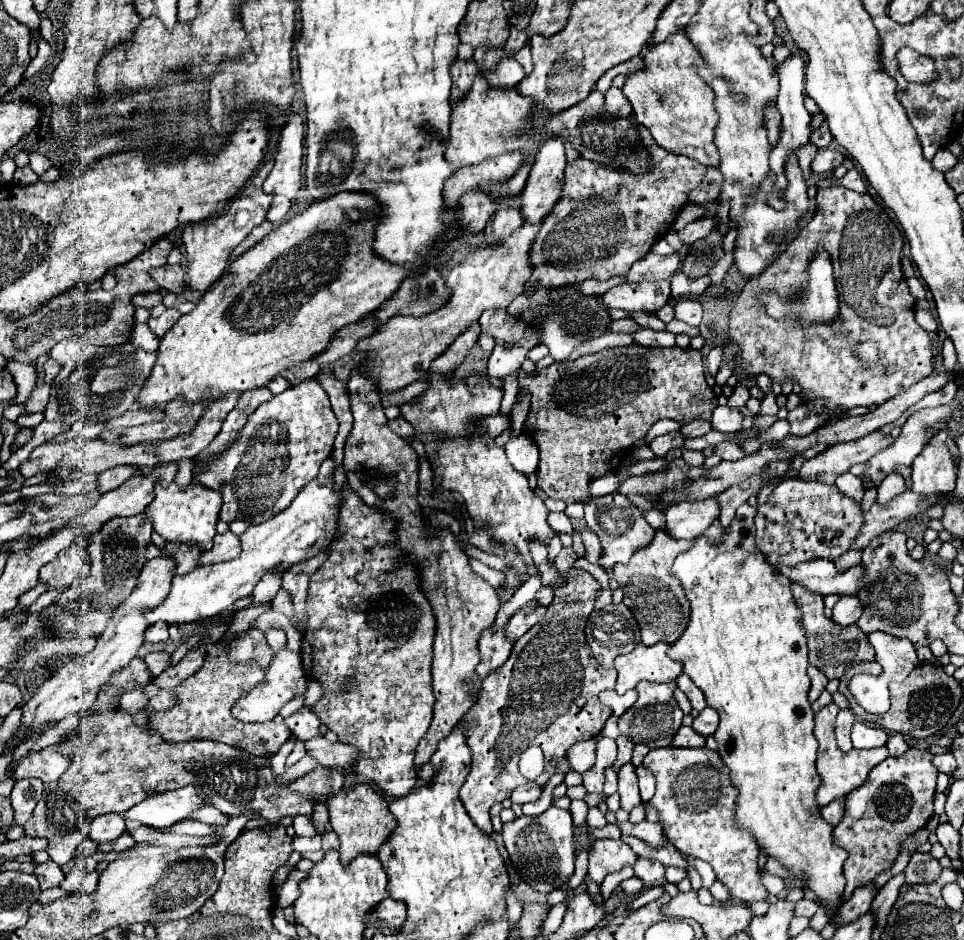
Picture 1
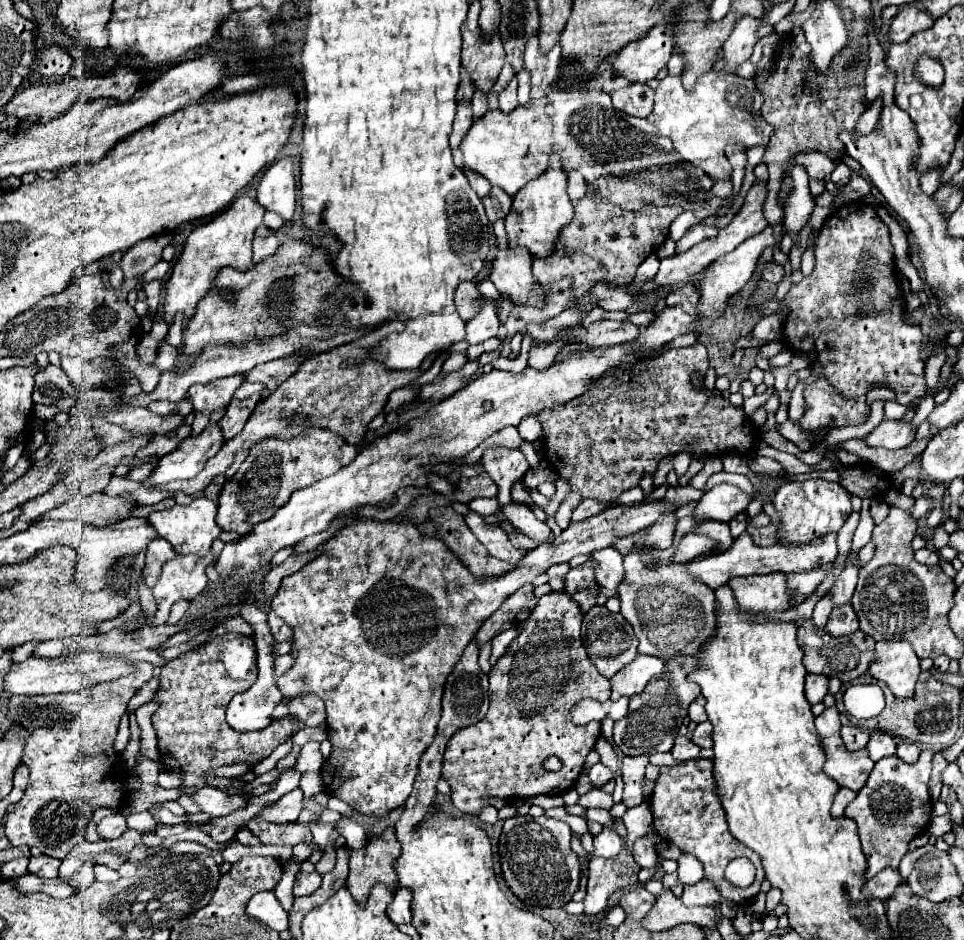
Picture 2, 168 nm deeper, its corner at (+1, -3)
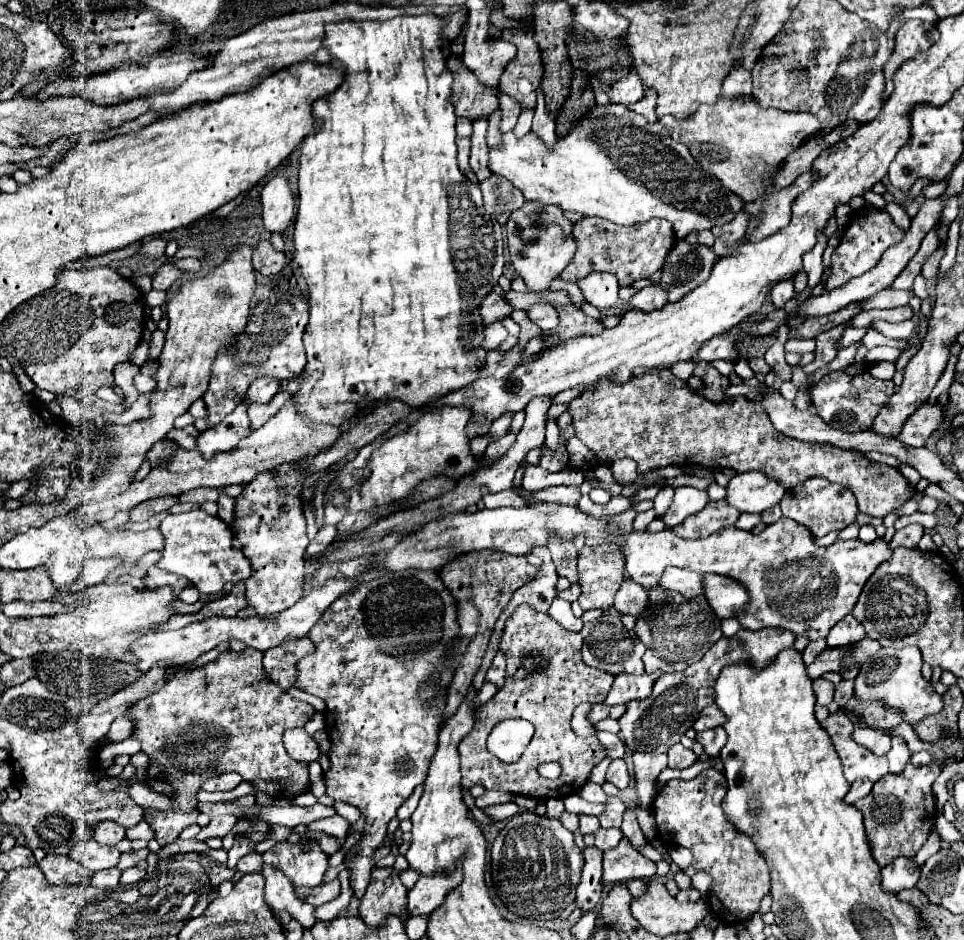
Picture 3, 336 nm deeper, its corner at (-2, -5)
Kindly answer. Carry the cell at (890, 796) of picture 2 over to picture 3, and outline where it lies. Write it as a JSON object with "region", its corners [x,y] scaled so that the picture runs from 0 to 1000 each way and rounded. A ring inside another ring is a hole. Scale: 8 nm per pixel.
{"region":[[[944,812],[938,822],[919,824],[917,829],[913,829],[907,835],[907,839],[900,848],[896,848],[892,854],[886,854],[886,859],[892,861],[896,867],[896,880],[898,880],[900,895],[905,899],[905,910],[913,922],[919,922],[923,916],[927,916],[927,912],[934,912],[934,910],[948,912],[950,905],[961,897],[961,890],[965,888],[965,884],[969,880],[969,873],[965,869],[971,869],[971,850],[967,844],[967,833],[975,824],[975,820],[977,820],[977,816],[973,812],[965,812],[959,816],[950,816]]]}

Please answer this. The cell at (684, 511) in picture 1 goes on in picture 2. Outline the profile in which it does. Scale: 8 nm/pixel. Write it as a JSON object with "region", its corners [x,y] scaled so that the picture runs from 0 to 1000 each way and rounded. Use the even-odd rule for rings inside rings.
{"region":[[[744,516],[735,524],[731,524],[723,539],[719,541],[719,550],[729,550],[729,552],[740,552],[740,554],[758,554],[765,546],[773,544],[777,537],[777,529],[760,518],[760,516]]]}

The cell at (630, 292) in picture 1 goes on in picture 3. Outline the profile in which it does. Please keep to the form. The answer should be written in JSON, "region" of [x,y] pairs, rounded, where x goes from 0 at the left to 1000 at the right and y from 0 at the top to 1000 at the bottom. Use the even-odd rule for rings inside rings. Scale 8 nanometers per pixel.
{"region":[[[612,290],[600,299],[608,320],[620,329],[633,329],[641,324],[641,297],[633,290]]]}

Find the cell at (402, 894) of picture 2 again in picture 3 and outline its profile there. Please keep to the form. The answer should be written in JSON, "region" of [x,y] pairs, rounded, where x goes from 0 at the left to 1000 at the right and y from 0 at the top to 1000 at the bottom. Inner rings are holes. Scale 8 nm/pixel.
{"region":[[[479,924],[471,927],[469,933],[463,929],[452,929],[450,933],[436,933],[429,946],[423,948],[423,971],[425,973],[444,973],[448,971],[463,954],[471,941],[479,939]]]}

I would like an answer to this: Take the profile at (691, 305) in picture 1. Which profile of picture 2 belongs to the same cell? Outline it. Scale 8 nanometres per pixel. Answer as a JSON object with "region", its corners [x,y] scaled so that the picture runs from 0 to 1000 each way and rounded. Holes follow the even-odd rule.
{"region":[[[709,303],[709,305],[700,307],[698,312],[694,312],[690,322],[692,322],[692,327],[696,327],[696,324],[706,327],[715,335],[721,335],[723,324],[725,324],[725,310],[719,303]]]}

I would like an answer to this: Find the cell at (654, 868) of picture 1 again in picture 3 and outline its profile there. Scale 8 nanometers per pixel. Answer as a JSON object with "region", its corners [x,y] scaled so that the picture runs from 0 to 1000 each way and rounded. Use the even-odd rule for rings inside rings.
{"region":[[[654,859],[651,863],[649,863],[649,867],[647,867],[647,871],[645,871],[645,886],[647,886],[647,890],[662,903],[666,897],[670,897],[670,893],[668,893],[668,886],[666,886],[666,882],[664,882],[664,878],[662,878],[662,873],[660,873],[660,859]]]}

